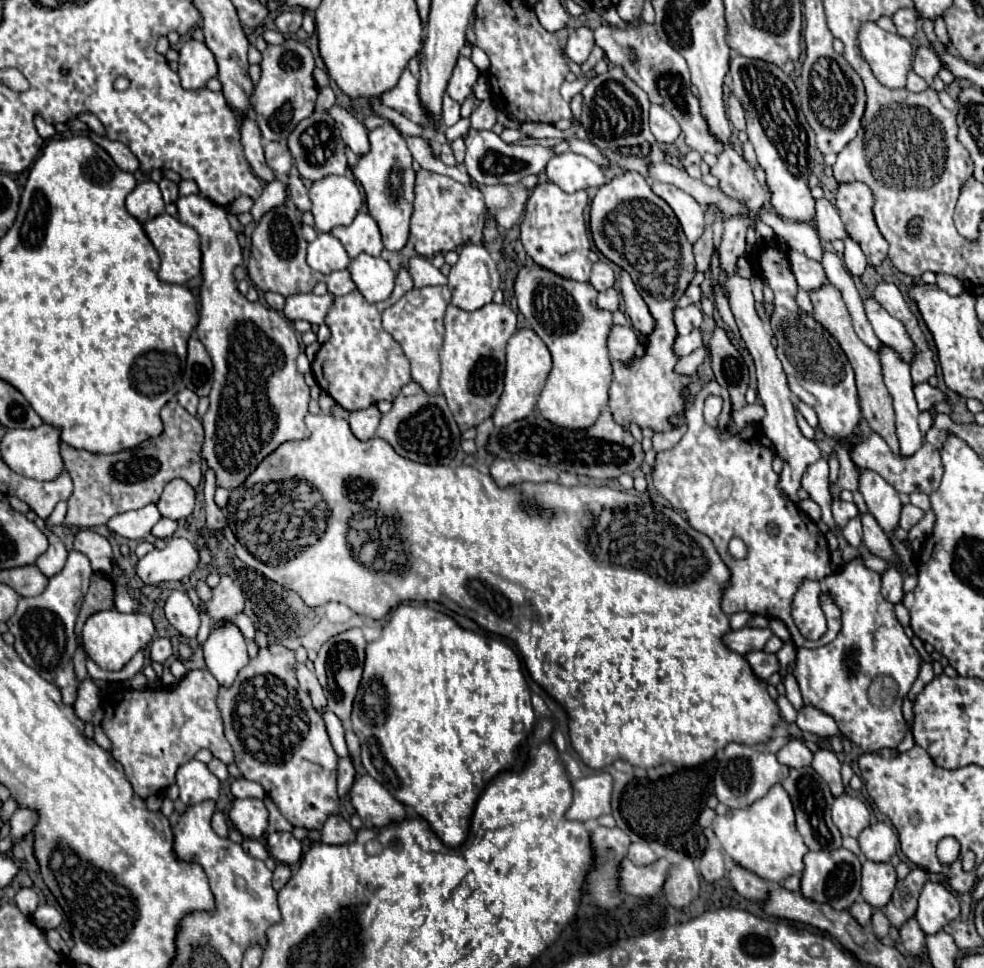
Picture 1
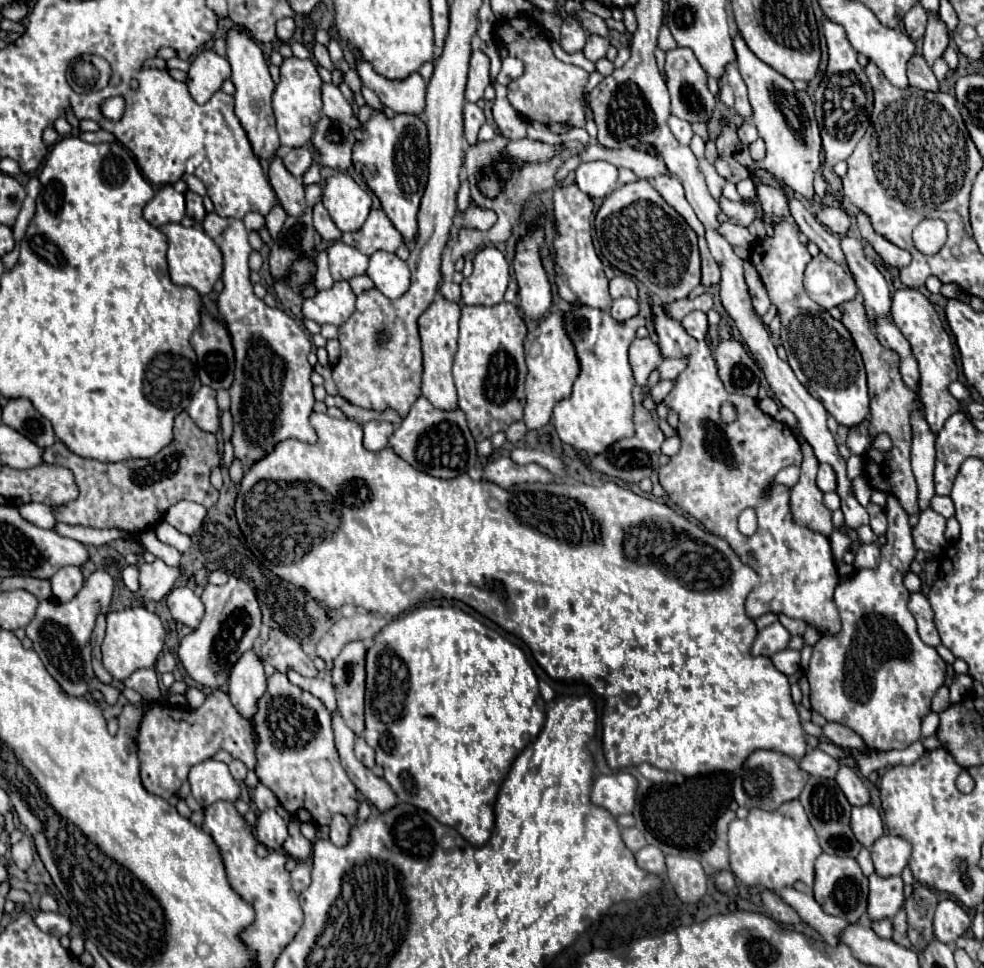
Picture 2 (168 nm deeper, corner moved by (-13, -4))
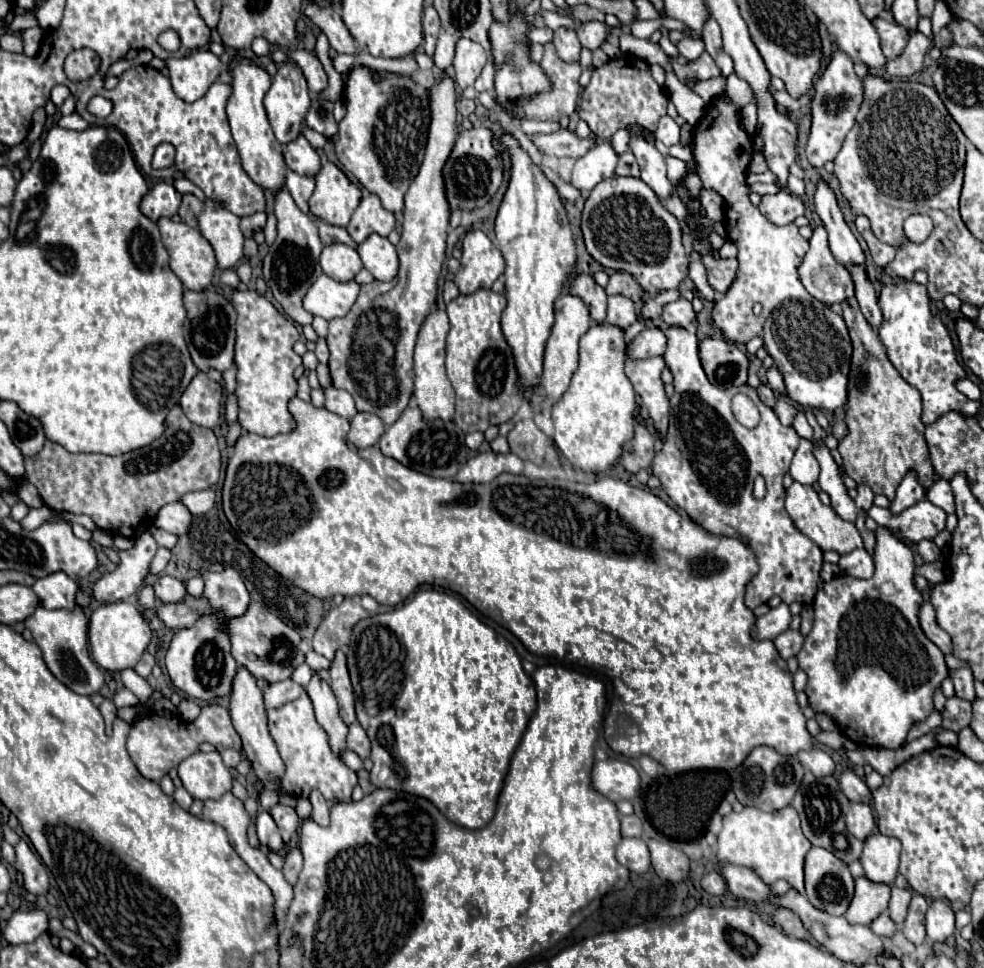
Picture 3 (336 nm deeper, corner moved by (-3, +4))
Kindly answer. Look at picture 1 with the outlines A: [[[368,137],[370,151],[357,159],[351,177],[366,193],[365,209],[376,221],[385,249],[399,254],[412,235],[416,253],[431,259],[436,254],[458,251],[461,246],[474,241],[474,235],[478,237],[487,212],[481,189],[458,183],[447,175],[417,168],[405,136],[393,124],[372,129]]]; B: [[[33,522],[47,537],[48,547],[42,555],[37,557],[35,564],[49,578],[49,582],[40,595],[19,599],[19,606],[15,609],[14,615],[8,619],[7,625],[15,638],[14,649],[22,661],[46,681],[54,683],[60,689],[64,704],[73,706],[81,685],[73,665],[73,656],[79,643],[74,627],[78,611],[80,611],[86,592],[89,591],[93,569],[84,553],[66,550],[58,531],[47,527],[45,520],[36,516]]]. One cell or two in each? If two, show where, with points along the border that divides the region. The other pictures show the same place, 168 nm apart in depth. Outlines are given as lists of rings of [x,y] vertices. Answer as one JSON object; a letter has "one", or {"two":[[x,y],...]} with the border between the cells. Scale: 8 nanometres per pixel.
{"A":{"two":[[416,167],[414,170],[412,210],[409,218],[409,232],[411,234]]},"B":{"two":[[69,552],[62,567],[49,578]]}}

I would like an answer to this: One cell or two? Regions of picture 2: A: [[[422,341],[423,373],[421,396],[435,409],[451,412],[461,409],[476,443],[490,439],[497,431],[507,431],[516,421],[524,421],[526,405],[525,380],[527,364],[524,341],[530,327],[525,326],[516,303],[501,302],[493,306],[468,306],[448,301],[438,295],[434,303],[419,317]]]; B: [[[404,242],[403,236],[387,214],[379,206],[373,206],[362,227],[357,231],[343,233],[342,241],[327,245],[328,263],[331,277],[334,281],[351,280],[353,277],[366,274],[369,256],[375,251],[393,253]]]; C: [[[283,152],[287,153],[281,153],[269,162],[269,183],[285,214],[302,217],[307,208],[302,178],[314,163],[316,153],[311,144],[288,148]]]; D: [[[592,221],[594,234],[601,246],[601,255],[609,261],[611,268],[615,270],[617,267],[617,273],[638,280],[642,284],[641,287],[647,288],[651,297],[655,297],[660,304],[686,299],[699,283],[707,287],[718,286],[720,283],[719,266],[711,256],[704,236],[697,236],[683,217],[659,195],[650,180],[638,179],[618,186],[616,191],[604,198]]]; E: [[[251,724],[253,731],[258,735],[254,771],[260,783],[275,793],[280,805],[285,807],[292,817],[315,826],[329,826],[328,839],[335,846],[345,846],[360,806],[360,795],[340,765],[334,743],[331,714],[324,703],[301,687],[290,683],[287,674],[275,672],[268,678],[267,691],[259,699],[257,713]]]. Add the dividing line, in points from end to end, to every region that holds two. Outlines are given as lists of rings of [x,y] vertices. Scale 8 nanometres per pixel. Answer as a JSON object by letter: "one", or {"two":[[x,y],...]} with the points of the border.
{"A":{"two":[[460,304],[457,323],[457,348],[454,352],[451,366],[458,407]]},"B":{"two":[[341,241],[354,246],[368,256]]},"C":{"two":[[280,156],[284,166],[301,182]]},"D":{"two":[[698,236],[697,248],[699,251],[700,282]]},"E":{"two":[[351,822],[344,815],[337,812],[330,819],[328,825]]}}

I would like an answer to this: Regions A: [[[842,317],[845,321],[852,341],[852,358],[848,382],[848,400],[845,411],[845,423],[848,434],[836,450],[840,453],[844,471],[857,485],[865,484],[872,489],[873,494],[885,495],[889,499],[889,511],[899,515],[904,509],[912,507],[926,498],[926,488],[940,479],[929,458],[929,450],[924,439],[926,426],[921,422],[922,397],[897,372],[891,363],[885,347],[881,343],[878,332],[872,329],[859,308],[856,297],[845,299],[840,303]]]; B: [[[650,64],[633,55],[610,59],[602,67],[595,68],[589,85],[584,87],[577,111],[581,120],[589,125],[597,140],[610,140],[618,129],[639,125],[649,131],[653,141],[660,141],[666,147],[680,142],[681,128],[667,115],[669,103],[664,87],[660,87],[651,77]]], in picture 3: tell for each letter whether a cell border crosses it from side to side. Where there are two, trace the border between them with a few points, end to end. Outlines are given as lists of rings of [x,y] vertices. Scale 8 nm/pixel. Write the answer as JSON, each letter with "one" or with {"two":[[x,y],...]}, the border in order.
{"A":{"two":[[926,487],[918,480],[918,476],[911,469],[896,486],[891,501]]},"B":{"two":[[666,114],[659,119],[656,129],[651,135]]}}

